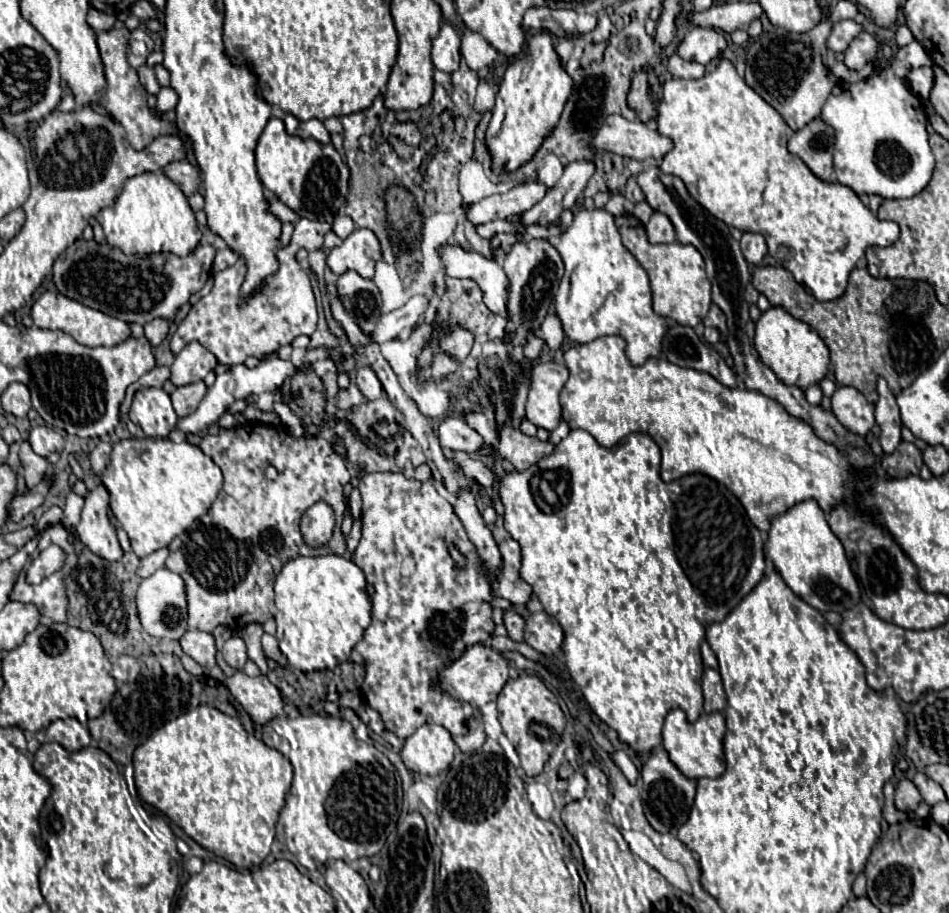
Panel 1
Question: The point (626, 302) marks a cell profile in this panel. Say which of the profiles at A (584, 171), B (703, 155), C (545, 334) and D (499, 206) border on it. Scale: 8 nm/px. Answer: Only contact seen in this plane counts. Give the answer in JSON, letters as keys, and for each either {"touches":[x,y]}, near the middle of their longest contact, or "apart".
{"A":{"touches":[536,222]},"B":"apart","C":{"touches":[561,324]},"D":{"touches":[491,220]}}

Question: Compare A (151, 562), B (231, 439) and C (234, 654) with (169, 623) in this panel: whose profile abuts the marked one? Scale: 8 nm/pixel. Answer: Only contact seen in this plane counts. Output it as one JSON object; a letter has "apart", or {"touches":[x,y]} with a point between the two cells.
{"A":{"touches":[152,574]},"B":{"touches":[184,591]},"C":"apart"}

